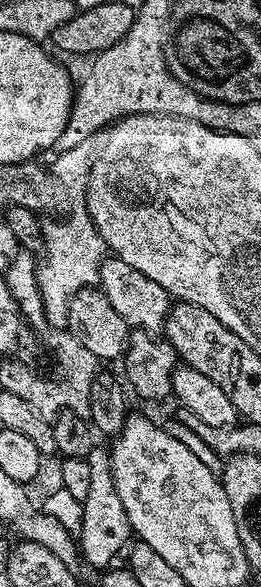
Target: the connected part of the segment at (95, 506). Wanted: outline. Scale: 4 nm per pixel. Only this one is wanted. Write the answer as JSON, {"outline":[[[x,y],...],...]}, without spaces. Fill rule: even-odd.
{"outline":[[[95,445],[85,458],[85,465],[89,469],[89,491],[83,500],[82,529],[79,532],[79,548],[84,560],[97,568],[104,570],[124,547],[128,546],[129,537],[133,532],[128,521],[128,514],[117,495],[116,485],[112,479],[110,452],[101,445]]]}

